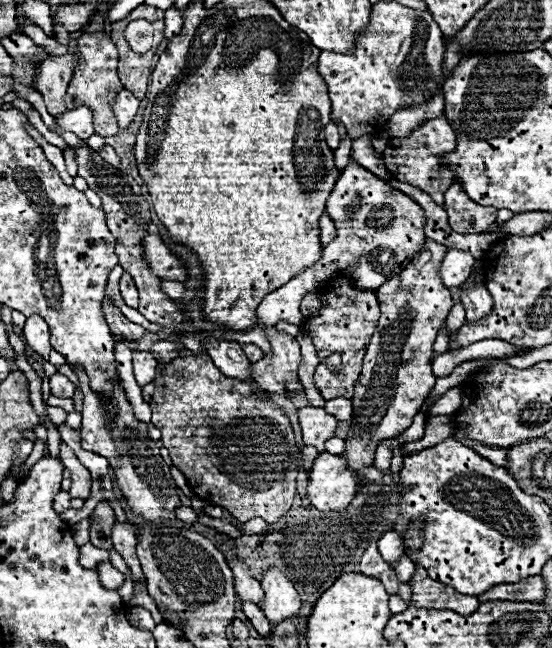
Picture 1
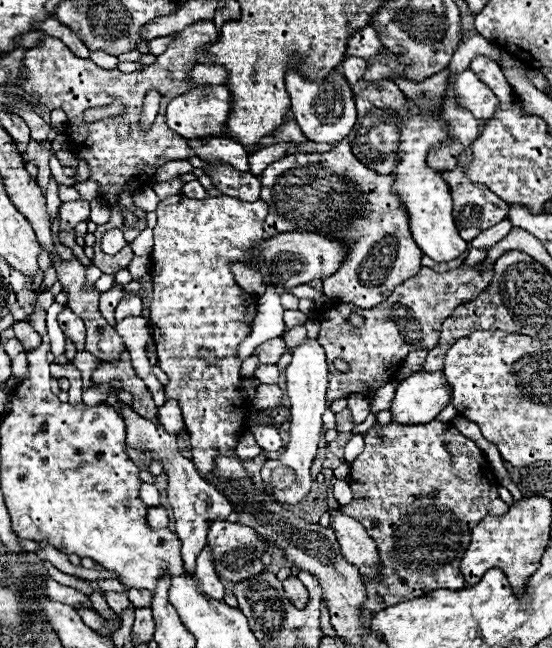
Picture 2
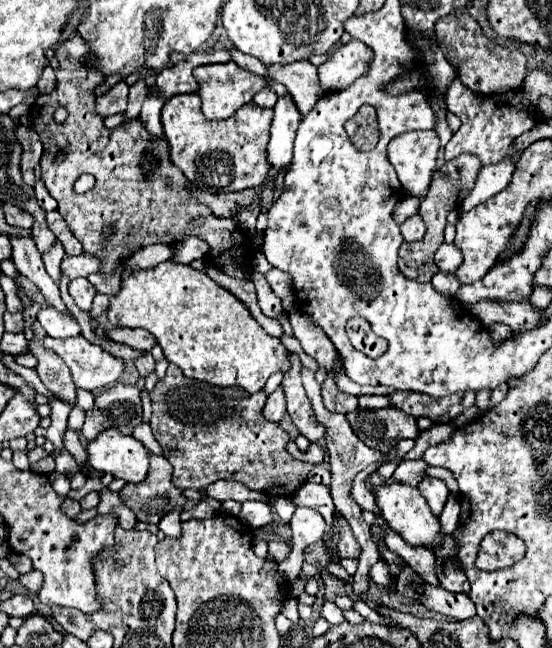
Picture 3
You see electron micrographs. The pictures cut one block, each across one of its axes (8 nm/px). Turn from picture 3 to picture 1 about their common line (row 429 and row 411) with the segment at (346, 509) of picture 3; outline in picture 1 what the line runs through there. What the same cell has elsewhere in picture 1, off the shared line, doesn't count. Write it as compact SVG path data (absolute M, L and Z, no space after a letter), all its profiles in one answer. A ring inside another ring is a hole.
M332 398L324 404L324 410L332 414L336 420L350 420L352 418L352 404L348 398Z

